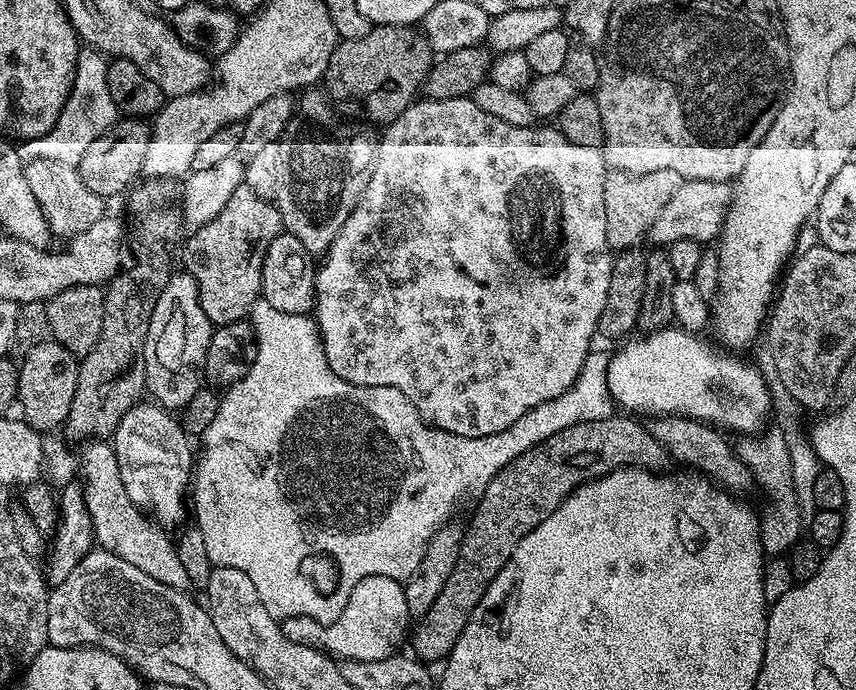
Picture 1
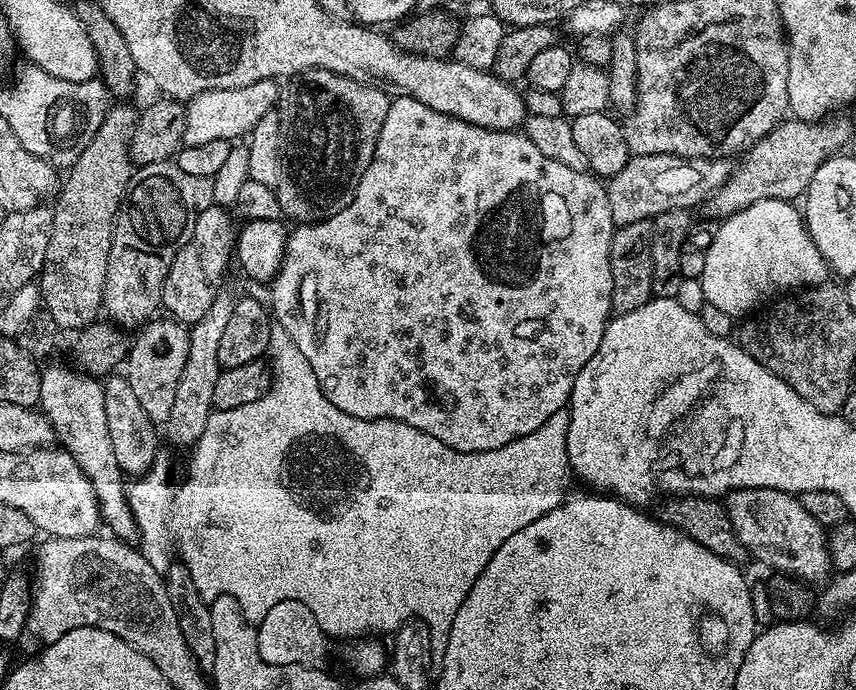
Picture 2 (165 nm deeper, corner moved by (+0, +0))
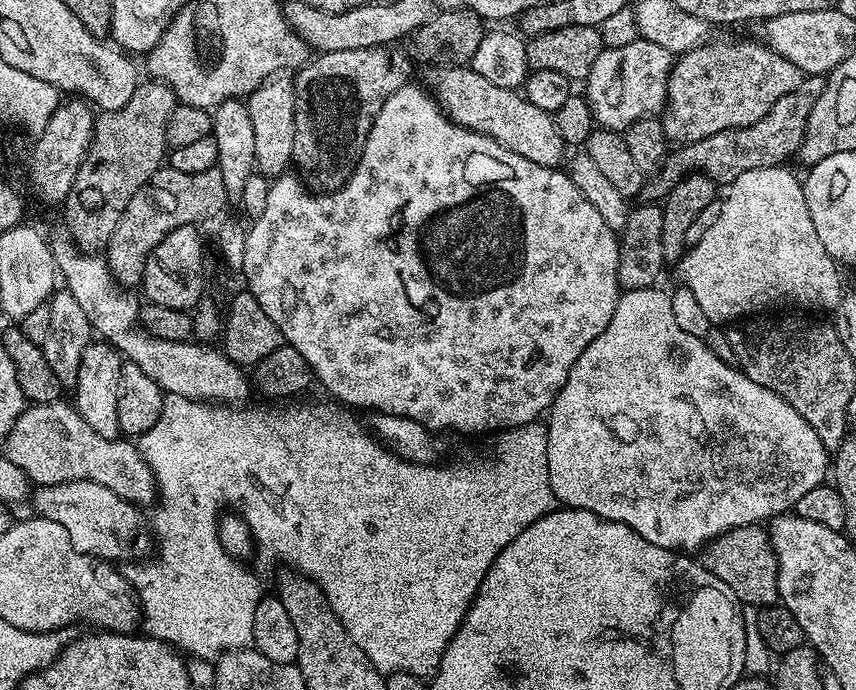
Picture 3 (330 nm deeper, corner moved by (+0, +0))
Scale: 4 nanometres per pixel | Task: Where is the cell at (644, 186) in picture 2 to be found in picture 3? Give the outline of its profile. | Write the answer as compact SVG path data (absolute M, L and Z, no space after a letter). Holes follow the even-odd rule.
M805 75L800 84L790 94L782 94L774 106L758 122L750 126L742 126L734 130L722 130L718 134L710 134L710 138L699 140L693 144L685 144L669 151L659 170L647 177L642 196L648 202L660 202L669 190L684 176L694 172L703 172L717 185L727 186L737 180L746 170L774 168L783 165L797 155L800 143L806 134L806 122L810 118L810 110L814 110L814 102L822 98L824 76Z

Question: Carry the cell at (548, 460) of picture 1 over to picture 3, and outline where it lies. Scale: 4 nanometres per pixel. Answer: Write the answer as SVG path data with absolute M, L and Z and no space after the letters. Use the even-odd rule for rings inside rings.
M748 524L744 528L732 528L709 540L698 559L706 570L710 570L710 574L714 574L714 578L718 578L718 582L726 582L726 586L730 586L741 605L767 606L780 600L776 556L763 527Z

